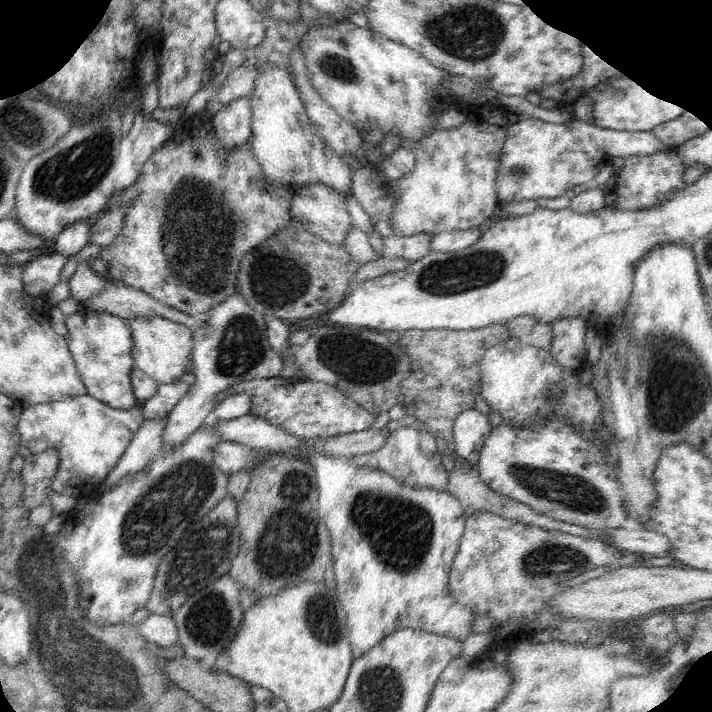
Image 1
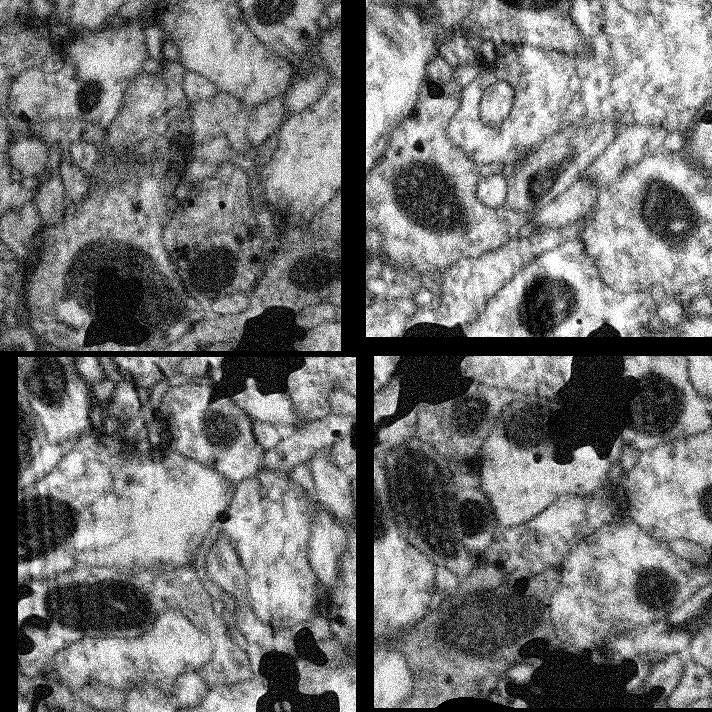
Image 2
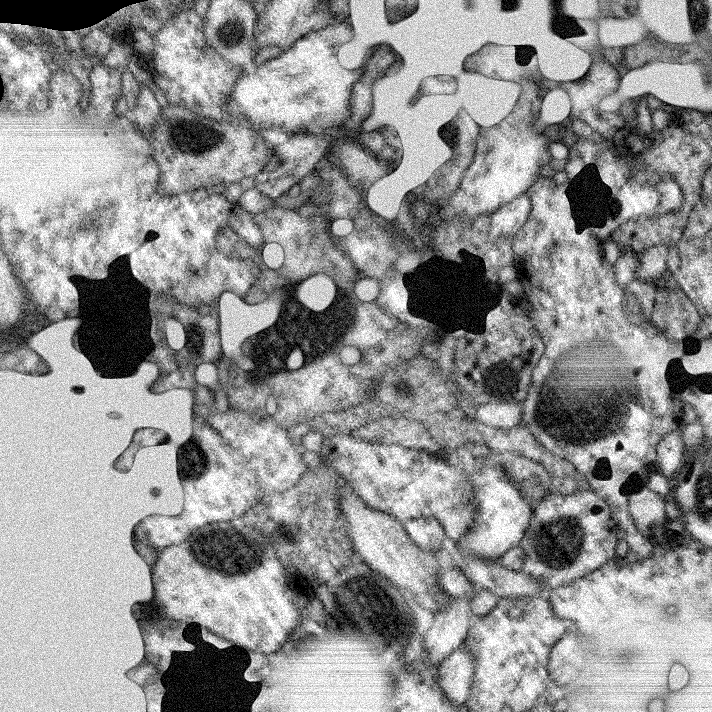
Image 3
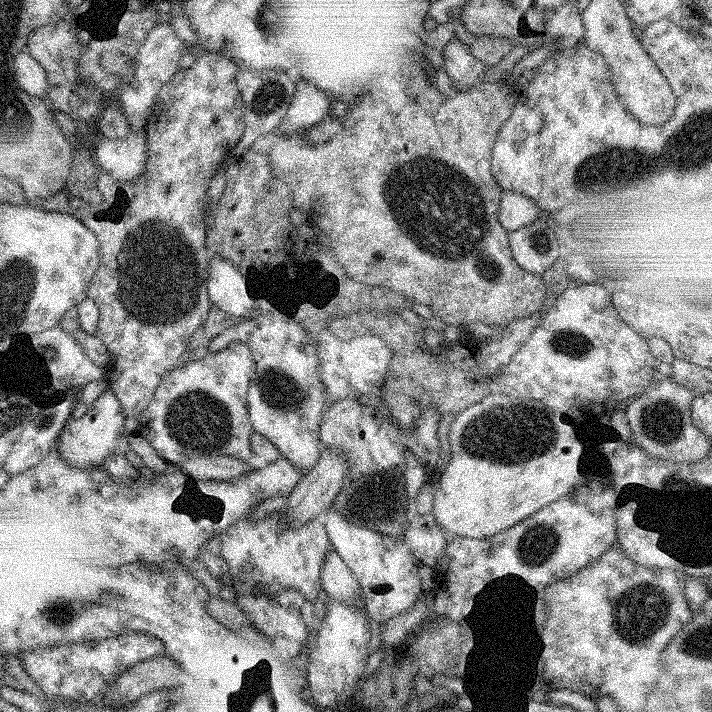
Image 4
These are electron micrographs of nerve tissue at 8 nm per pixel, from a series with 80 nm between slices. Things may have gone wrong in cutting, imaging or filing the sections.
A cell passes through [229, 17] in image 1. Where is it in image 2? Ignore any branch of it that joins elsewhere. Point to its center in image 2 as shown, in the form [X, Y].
[27, 155]

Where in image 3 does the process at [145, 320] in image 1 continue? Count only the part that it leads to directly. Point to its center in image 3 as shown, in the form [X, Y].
[506, 485]

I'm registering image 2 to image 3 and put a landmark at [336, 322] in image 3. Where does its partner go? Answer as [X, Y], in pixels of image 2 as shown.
[397, 193]

